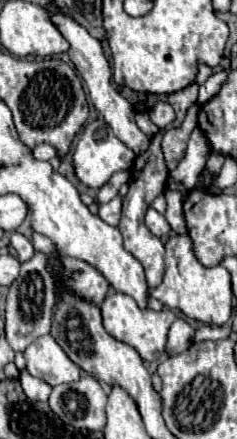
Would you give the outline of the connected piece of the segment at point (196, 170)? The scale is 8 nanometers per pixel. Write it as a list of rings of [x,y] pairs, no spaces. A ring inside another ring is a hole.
[[[195,128],[189,140],[185,158],[179,162],[179,166],[173,172],[169,172],[167,188],[179,190],[179,192],[193,190],[197,186],[201,170],[205,168],[207,156],[209,156],[209,144],[205,144],[205,136],[201,136],[201,132],[197,132]]]

